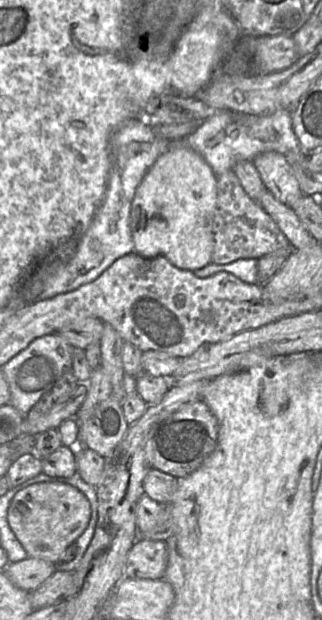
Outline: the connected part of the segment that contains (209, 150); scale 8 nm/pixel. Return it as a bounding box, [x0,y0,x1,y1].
[182,110,302,176]

